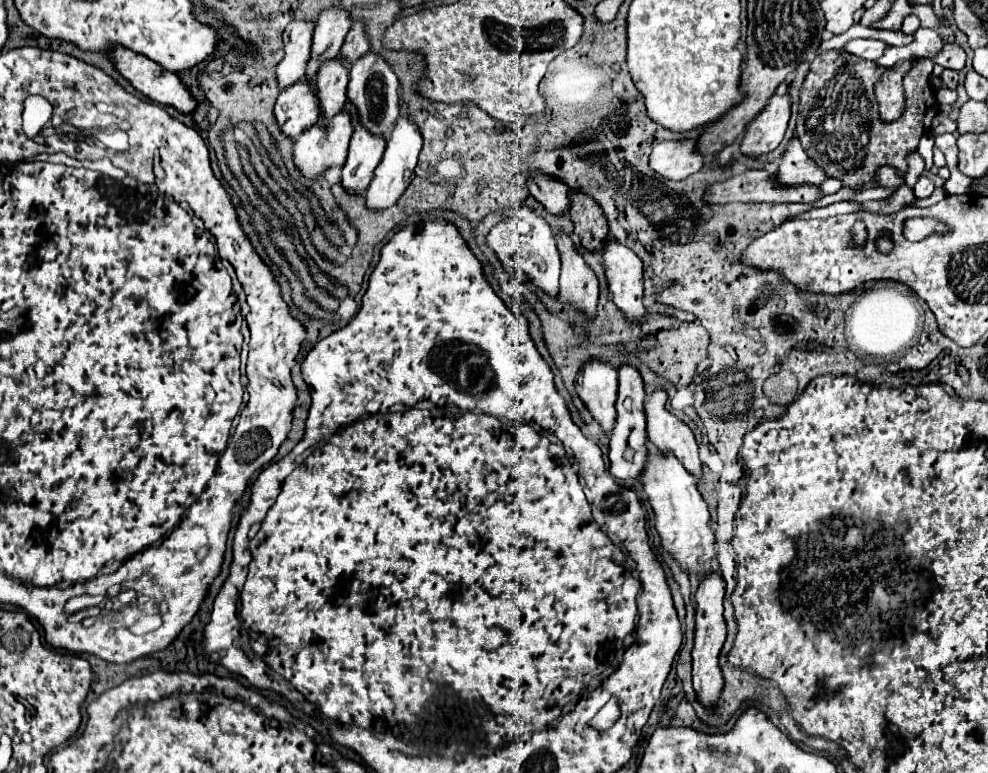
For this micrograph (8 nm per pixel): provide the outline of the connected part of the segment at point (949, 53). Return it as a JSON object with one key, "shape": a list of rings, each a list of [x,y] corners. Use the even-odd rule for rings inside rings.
{"shape":[[[947,44],[943,46],[941,54],[935,56],[933,62],[939,64],[941,68],[951,68],[951,70],[961,72],[965,68],[965,52],[959,44]]]}

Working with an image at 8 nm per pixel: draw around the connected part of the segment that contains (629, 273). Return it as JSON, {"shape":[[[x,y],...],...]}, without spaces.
{"shape":[[[609,240],[603,250],[603,268],[613,294],[613,302],[631,324],[643,322],[647,310],[643,306],[643,264],[617,240]]]}

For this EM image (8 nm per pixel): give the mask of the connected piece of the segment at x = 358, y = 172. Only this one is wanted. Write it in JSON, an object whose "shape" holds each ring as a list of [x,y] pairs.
{"shape":[[[349,102],[345,104],[345,110],[349,110],[349,114],[351,114],[355,130],[353,130],[353,138],[349,144],[347,162],[343,166],[341,184],[347,190],[347,194],[361,196],[367,192],[367,188],[373,180],[373,172],[375,172],[377,164],[381,162],[381,156],[385,152],[385,140],[369,134],[363,126],[359,126],[355,110],[353,110],[353,106],[349,106]]]}

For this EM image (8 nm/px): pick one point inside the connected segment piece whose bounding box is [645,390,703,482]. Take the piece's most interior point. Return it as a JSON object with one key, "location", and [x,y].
{"location":[664,430]}

